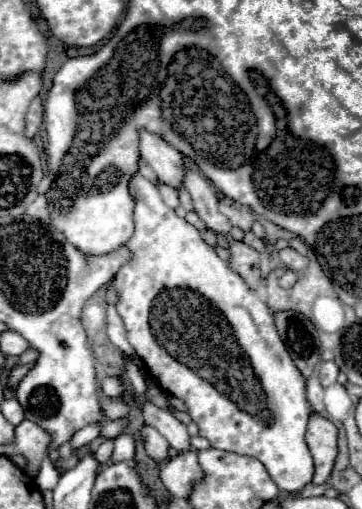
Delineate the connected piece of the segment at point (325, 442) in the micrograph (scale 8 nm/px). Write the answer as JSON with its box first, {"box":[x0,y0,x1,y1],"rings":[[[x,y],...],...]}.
{"box":[305,413,337,485],"rings":[[[313,413],[309,417],[305,441],[307,441],[313,461],[315,461],[313,483],[317,483],[317,485],[325,483],[331,475],[335,455],[337,455],[337,427],[331,421],[323,419],[321,415]]]}

